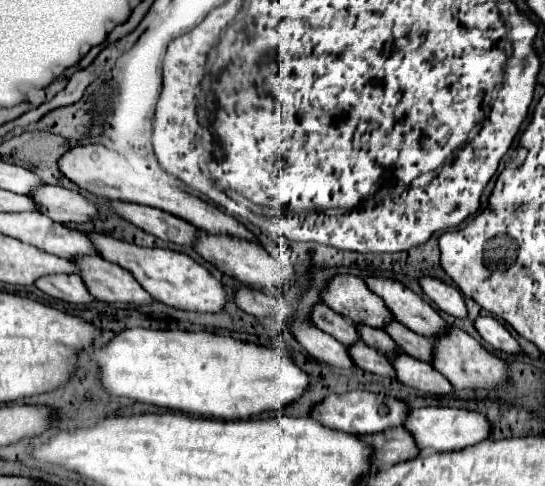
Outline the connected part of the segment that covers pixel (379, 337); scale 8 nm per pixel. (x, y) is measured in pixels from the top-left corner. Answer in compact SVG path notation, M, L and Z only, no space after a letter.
M358 326L358 332L362 336L362 342L368 344L370 348L386 354L386 356L394 356L398 352L398 346L396 342L386 336L384 330L378 330L378 328L364 328L364 326Z

